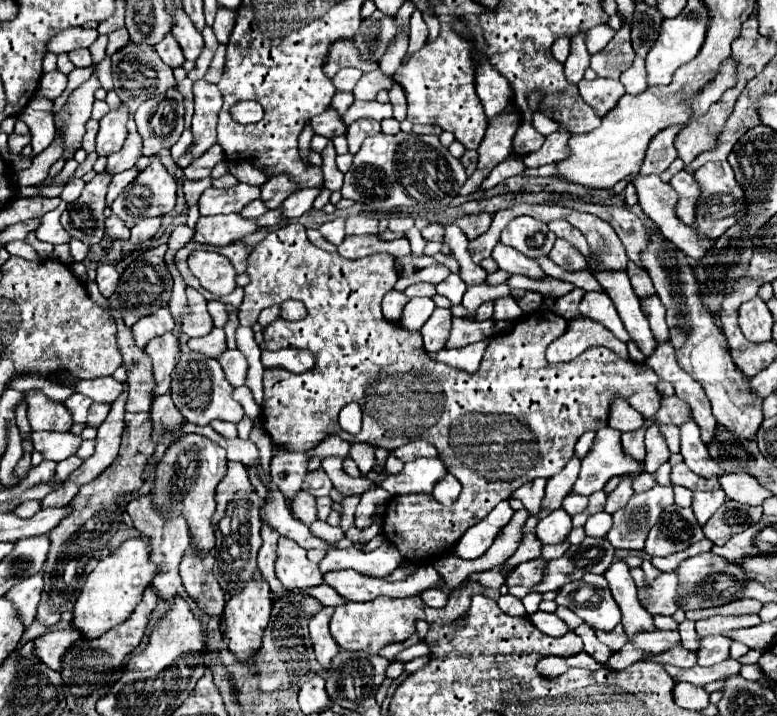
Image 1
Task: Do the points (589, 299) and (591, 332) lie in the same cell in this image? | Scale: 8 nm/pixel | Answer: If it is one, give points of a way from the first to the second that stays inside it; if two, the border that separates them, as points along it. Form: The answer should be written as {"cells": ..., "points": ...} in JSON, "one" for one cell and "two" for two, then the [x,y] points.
{"cells":"two","points":[[582,316],[601,323],[608,331],[611,331],[611,334],[615,335],[615,338],[625,343]]}

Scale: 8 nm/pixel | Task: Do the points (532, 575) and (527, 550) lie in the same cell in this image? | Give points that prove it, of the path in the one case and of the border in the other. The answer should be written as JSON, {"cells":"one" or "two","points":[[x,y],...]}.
{"cells":"two","points":[[509,570],[514,569],[514,567],[517,567],[520,563],[532,561],[532,559],[537,559],[541,556]]}

